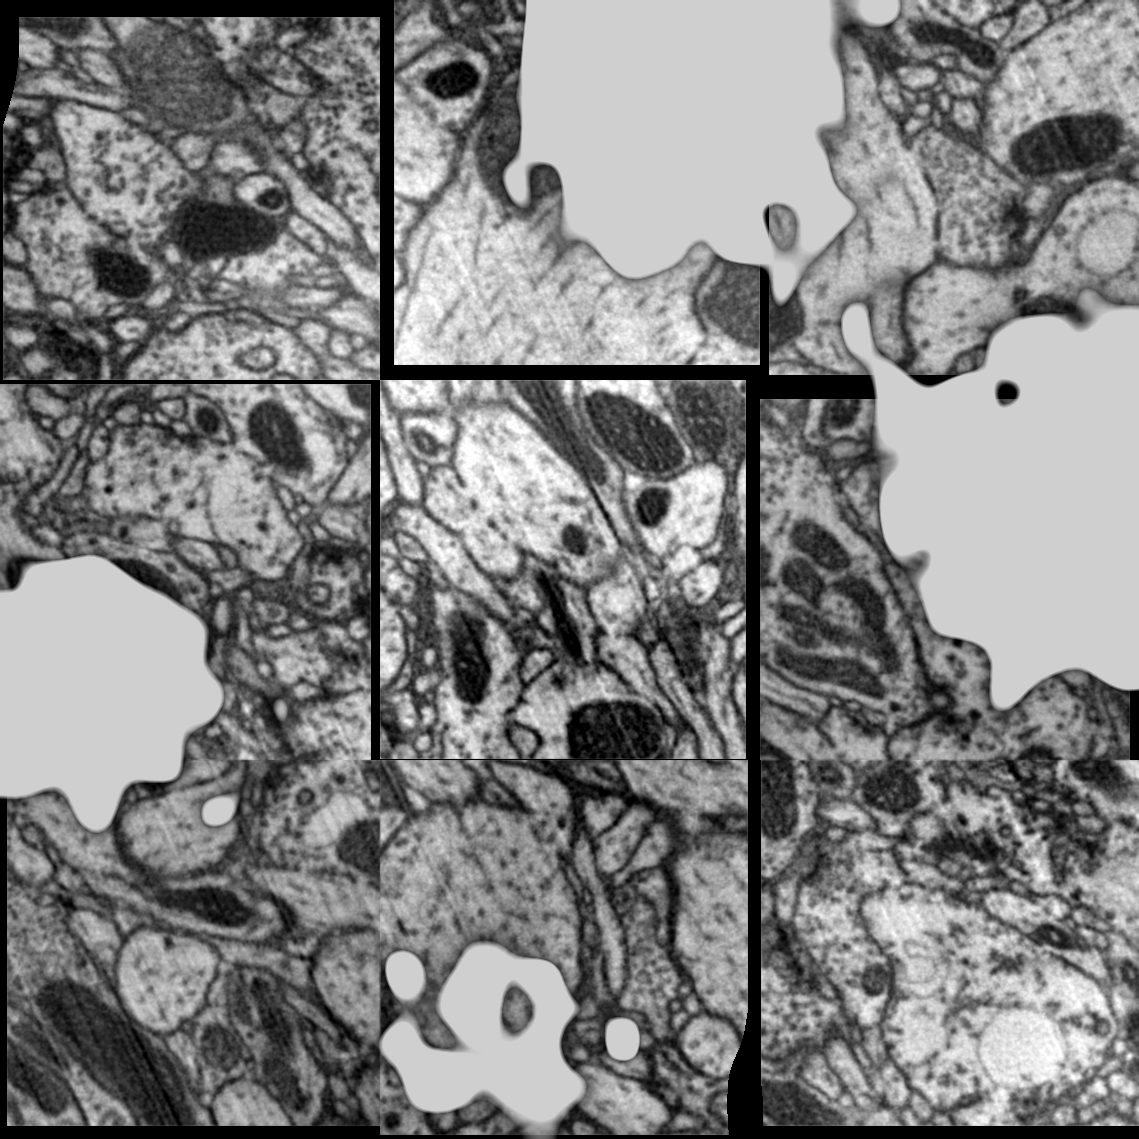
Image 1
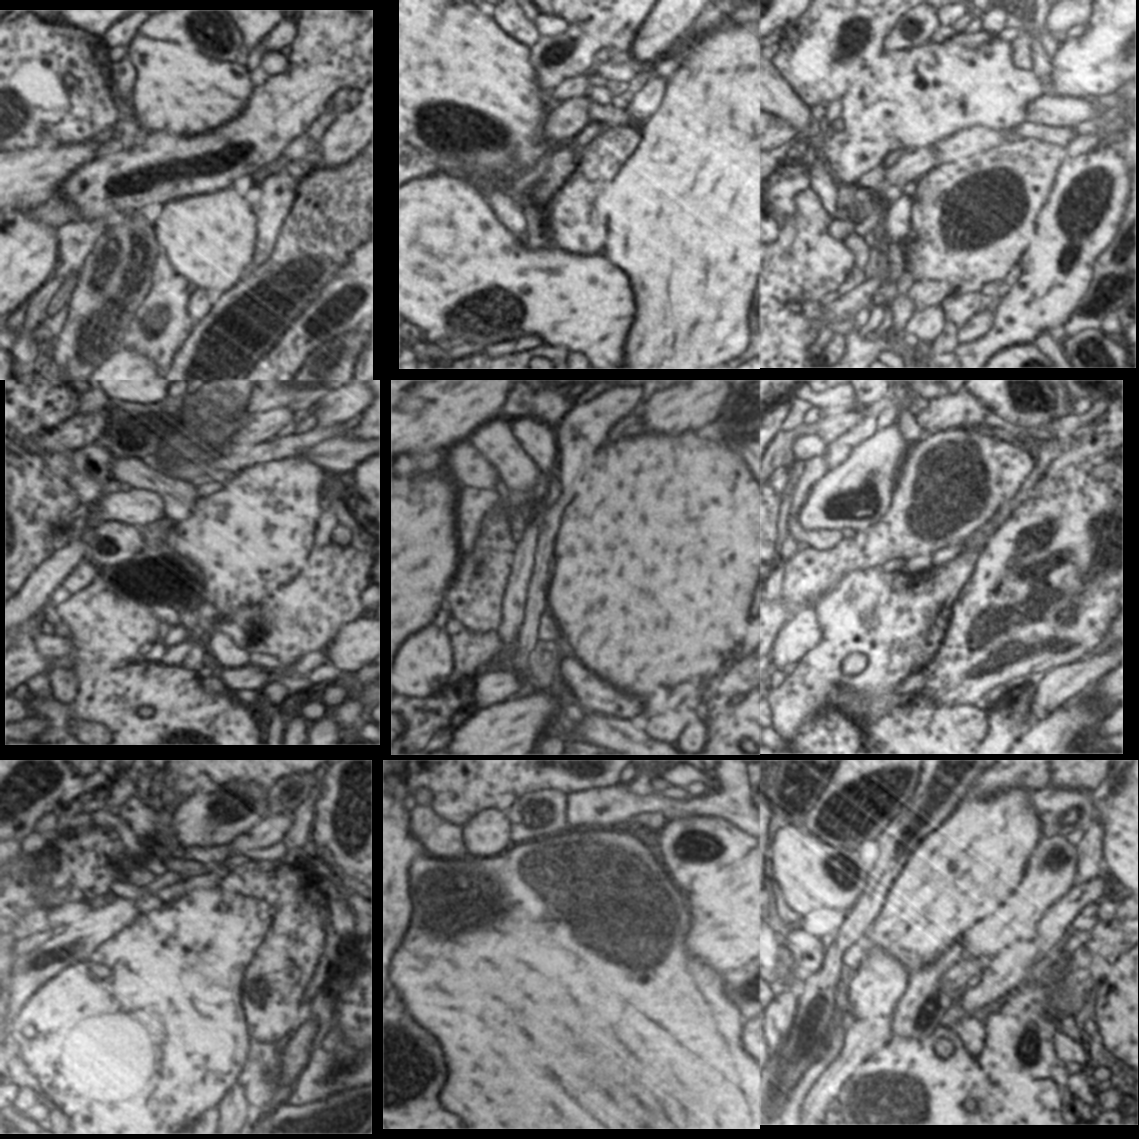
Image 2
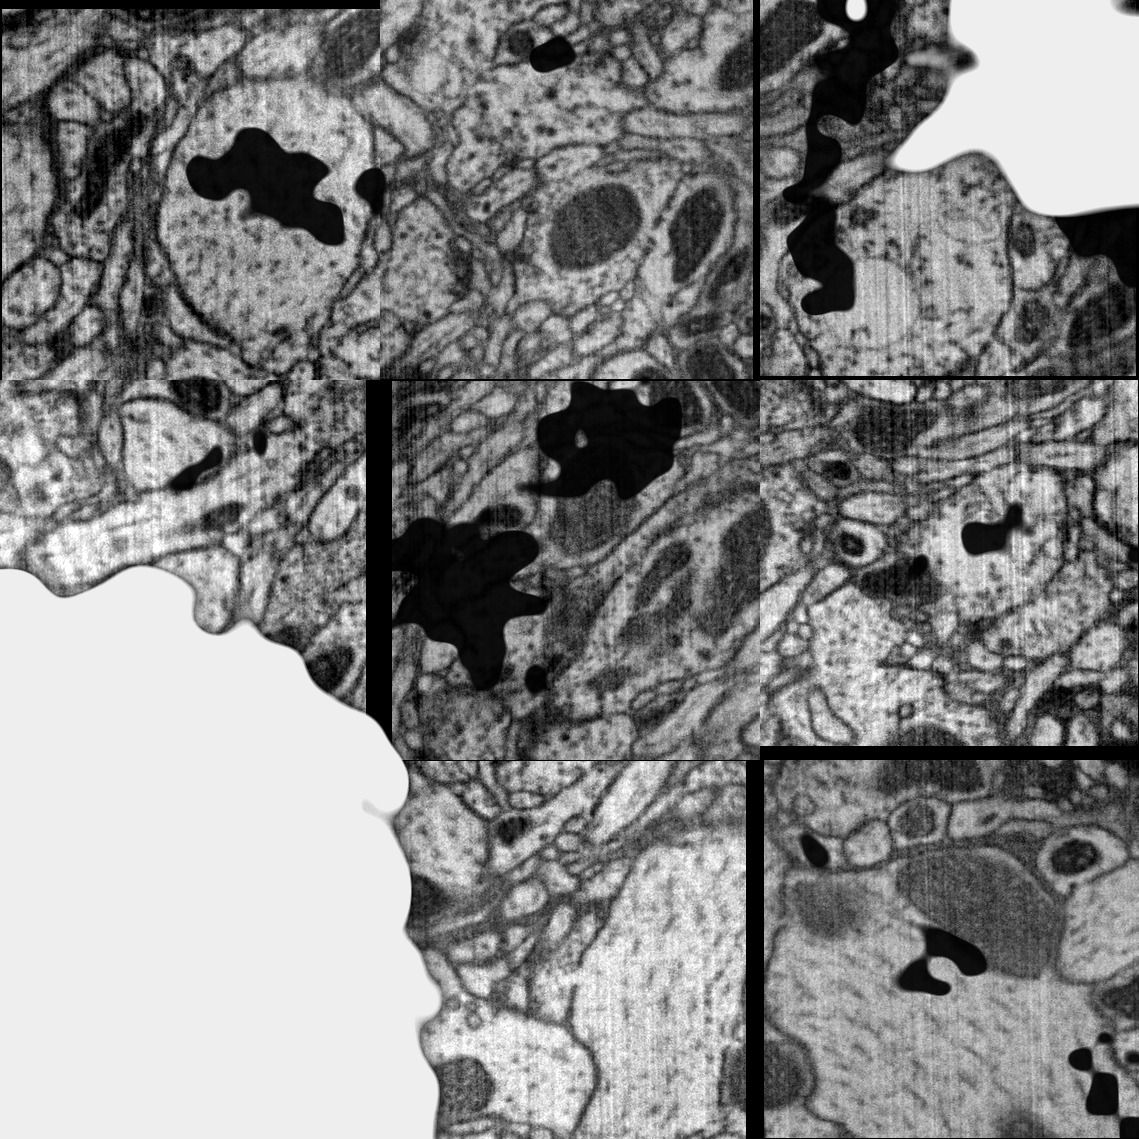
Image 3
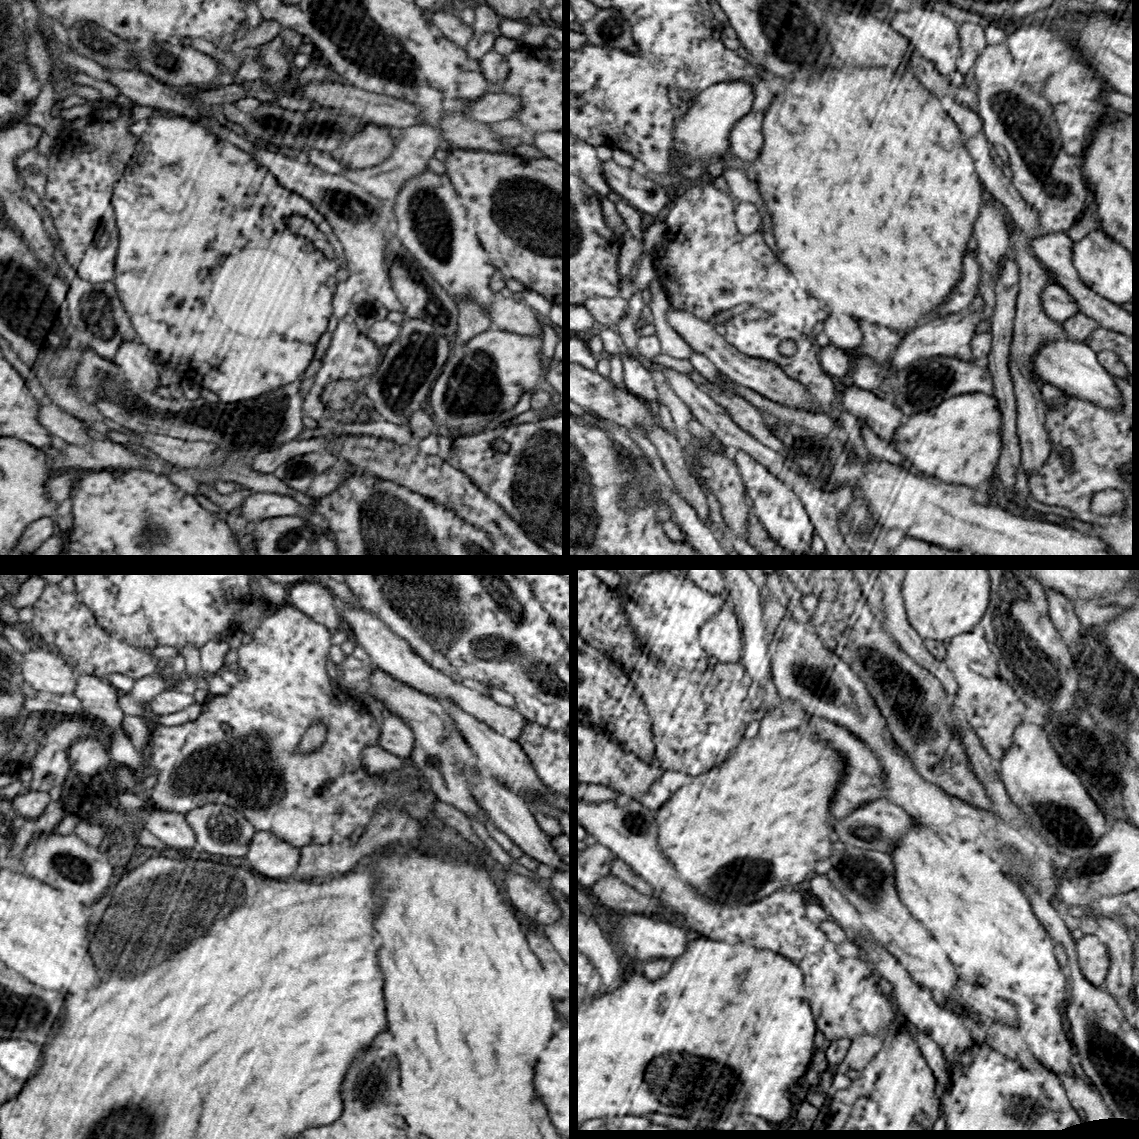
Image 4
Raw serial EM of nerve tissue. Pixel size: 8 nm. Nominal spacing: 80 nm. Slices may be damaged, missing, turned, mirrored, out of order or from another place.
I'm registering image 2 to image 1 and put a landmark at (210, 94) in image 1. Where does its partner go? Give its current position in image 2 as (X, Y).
(175, 442)

